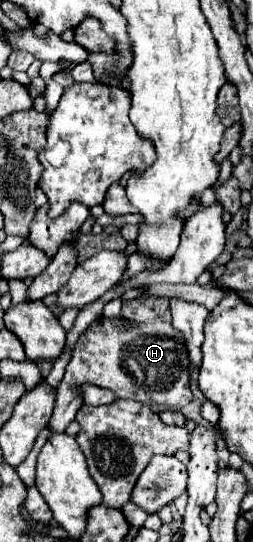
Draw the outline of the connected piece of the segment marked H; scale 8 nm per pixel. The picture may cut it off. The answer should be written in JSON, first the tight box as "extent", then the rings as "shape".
{"extent":[49,295,193,435],"shape":[[[141,295],[131,301],[123,301],[123,317],[133,321],[131,329],[123,329],[117,323],[99,317],[77,339],[65,377],[57,387],[57,403],[49,421],[51,435],[65,433],[67,425],[75,419],[83,405],[77,387],[83,383],[111,389],[119,399],[135,399],[147,405],[159,403],[173,411],[185,407],[193,399],[187,375],[189,357],[183,335],[179,335],[171,325],[169,299]]]}

